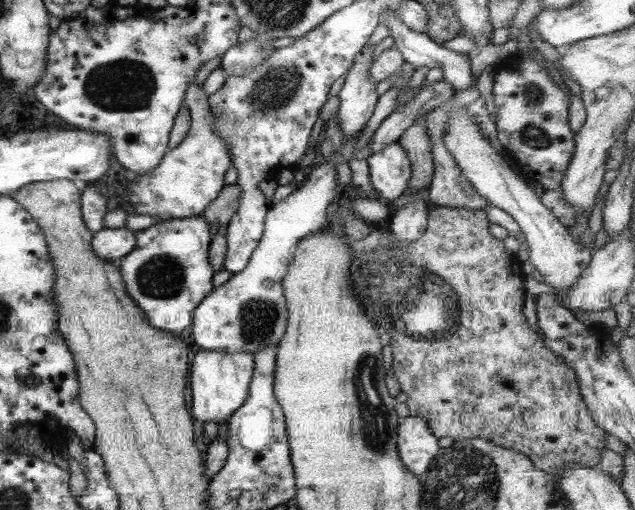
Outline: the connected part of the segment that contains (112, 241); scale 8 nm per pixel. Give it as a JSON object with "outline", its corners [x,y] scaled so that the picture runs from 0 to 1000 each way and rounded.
{"outline":[[[164,445],[145,461],[145,490],[170,514],[184,514],[195,506],[214,478],[214,453],[203,447]]]}

